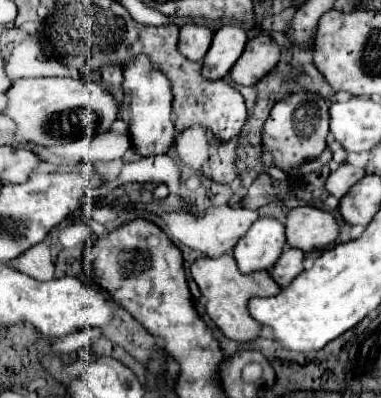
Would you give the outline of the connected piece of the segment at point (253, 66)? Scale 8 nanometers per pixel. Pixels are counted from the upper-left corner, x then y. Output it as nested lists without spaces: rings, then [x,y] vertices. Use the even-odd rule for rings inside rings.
[[[259,33],[255,39],[247,41],[245,51],[229,71],[229,77],[235,85],[255,85],[279,63],[279,57],[279,45],[267,35]]]

